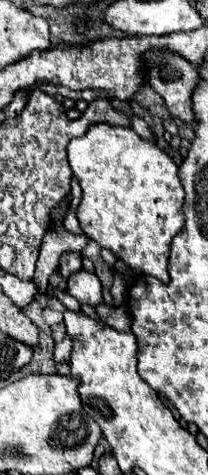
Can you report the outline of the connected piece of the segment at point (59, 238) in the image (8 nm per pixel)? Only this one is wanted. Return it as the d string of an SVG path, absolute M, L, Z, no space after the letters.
M57 224L55 228L51 228L47 232L47 236L43 238L43 244L41 244L41 256L37 260L37 270L35 270L35 278L33 278L33 282L39 286L41 292L47 288L49 276L59 266L61 254L69 252L69 250L81 252L87 246L87 242L89 242L89 238L85 234L79 234L79 236L71 234L61 224Z

